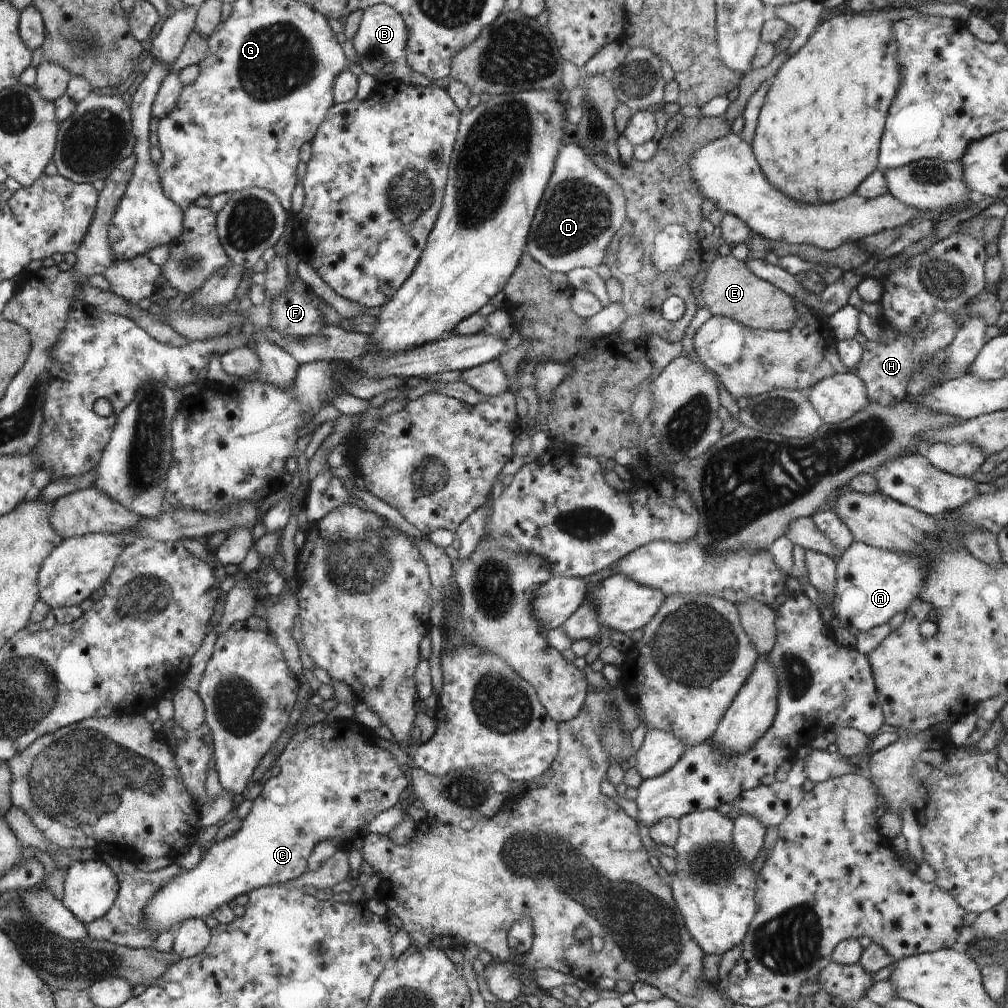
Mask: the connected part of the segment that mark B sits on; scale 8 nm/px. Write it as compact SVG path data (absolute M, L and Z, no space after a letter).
M378 3L363 11L363 15L352 40L357 54L357 64L363 72L377 77L379 71L388 62L394 63L393 78L400 79L406 84L430 87L432 79L423 74L414 72L407 63L406 49L408 48L409 33L405 21L397 10L384 3Z

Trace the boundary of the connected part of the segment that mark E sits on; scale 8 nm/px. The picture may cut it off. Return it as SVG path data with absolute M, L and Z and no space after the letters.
M718 255L709 265L704 282L701 283L702 305L708 306L710 314L728 317L753 329L765 331L787 331L798 321L798 304L781 288L766 279L758 278L749 270L746 262L739 261L731 255Z

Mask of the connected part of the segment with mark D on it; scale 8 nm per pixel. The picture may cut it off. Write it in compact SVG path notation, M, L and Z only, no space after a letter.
M576 142L562 146L558 170L550 177L550 190L544 190L536 209L525 252L555 273L566 274L578 267L596 270L604 260L606 248L624 224L626 197L621 186L600 169Z

